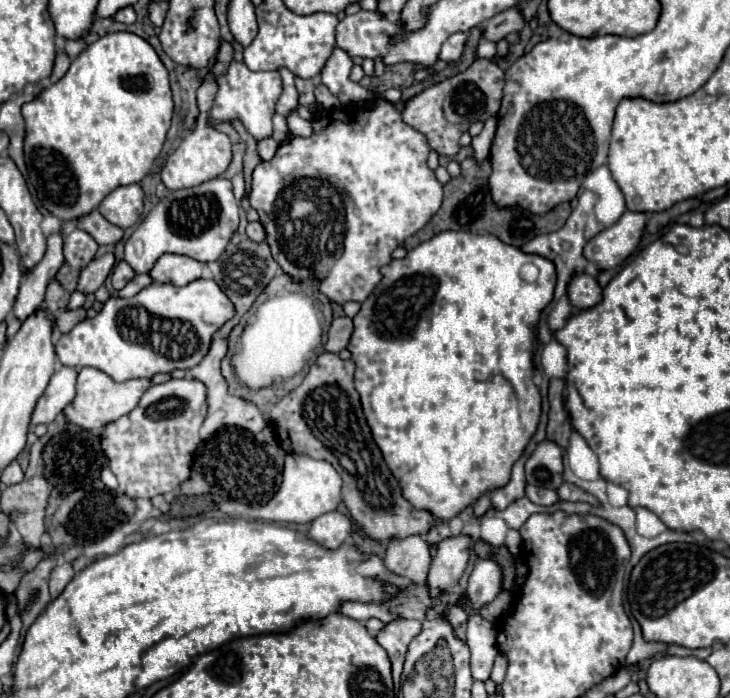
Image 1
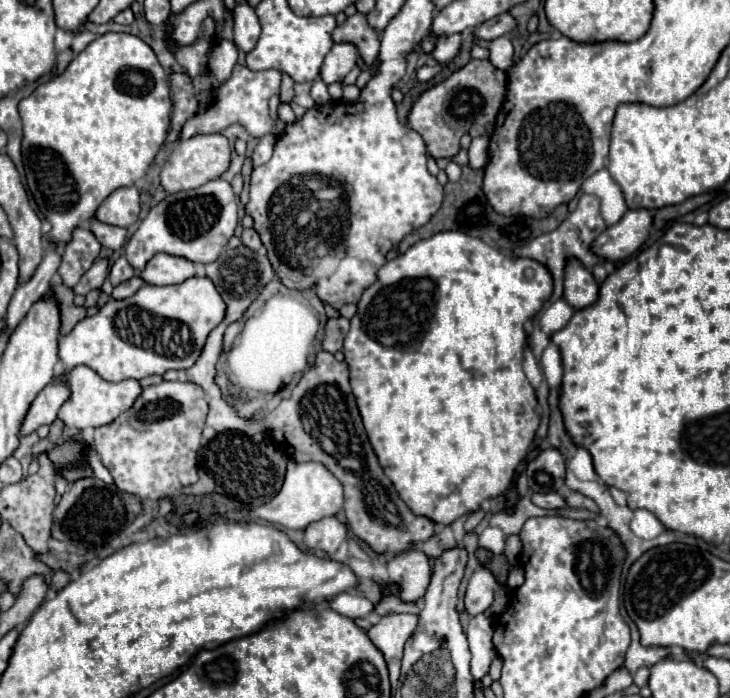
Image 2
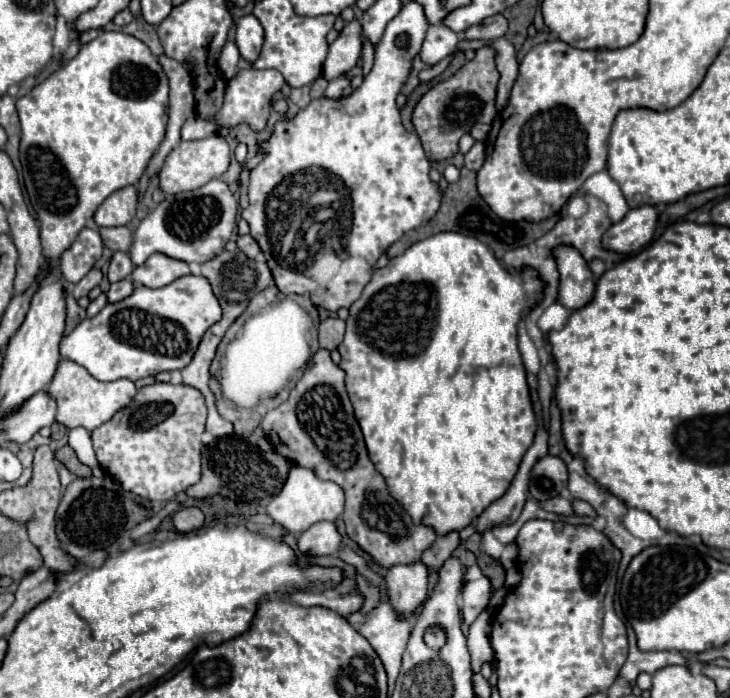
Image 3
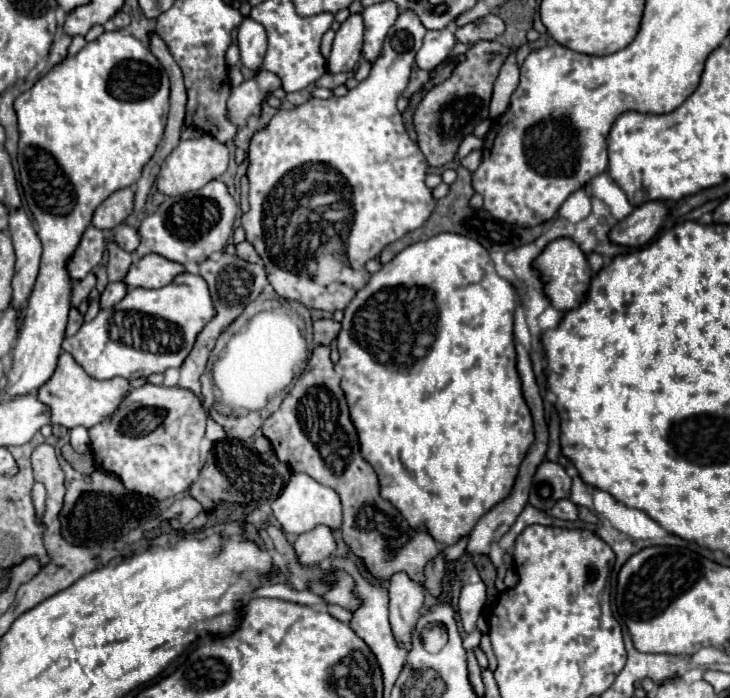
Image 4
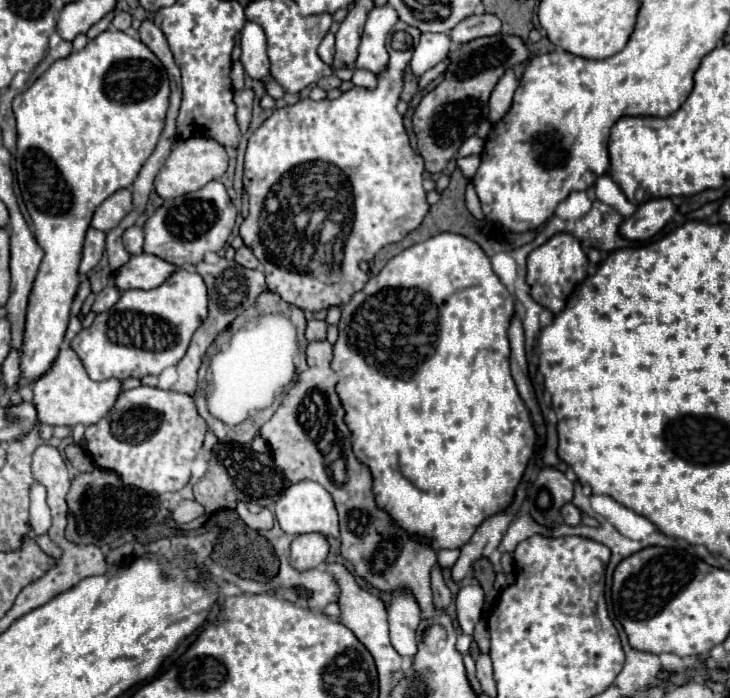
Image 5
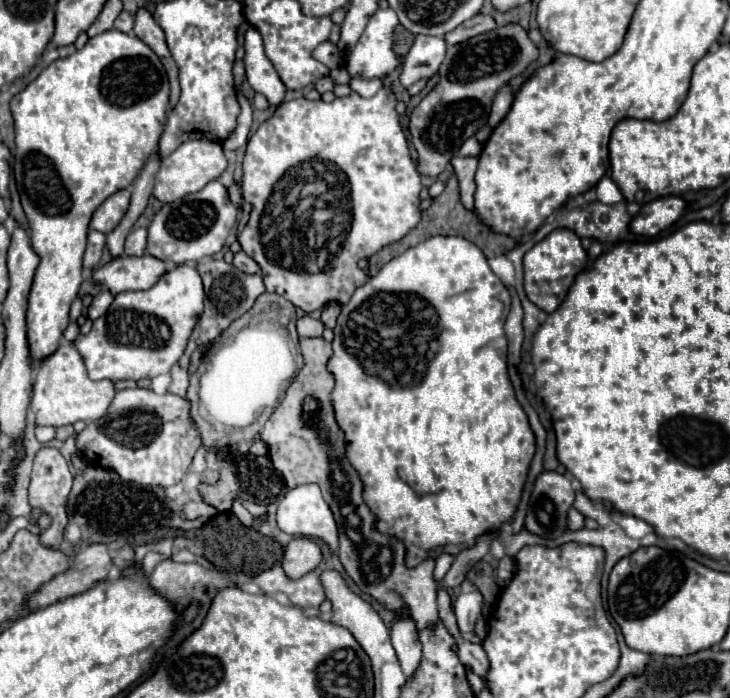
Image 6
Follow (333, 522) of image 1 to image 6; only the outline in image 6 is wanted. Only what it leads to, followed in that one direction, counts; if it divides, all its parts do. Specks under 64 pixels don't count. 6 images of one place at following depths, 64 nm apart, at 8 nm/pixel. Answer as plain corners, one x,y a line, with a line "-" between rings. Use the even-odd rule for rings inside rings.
294,538
282,556
282,568
292,576
292,580
298,580
300,576
312,572
322,560
320,546
310,538

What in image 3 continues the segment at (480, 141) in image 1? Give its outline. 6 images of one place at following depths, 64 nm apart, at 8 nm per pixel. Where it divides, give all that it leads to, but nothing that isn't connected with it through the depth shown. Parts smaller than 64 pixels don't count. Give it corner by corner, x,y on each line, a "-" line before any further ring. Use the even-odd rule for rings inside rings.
476,142
470,148
470,152
464,156
464,166
468,170
474,170
476,172
482,166
482,162
484,162
484,144
482,142

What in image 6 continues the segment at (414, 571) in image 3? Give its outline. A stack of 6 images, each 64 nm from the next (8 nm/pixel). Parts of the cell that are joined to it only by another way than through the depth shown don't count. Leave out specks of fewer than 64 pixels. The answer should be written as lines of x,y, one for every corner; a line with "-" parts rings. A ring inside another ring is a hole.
396,618
396,624
390,630
392,646
396,650
398,662
402,666
404,676
412,676
422,660
422,644
418,638
418,630
410,618

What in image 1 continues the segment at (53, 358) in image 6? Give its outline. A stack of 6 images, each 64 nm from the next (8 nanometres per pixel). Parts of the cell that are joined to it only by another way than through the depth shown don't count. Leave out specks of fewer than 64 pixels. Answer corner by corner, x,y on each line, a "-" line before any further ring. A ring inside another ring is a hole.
80,368
78,380
76,380
76,396
74,400
64,408
66,420
84,428
84,430
100,430
106,424
118,420
120,416
128,414
144,394
144,390
150,386
150,380
126,380
126,382
114,382
110,376
96,368

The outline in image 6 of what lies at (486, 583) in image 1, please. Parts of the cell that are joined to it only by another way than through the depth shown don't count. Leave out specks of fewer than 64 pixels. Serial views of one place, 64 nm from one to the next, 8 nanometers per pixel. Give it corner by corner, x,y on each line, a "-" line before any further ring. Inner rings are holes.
478,590
460,594
454,602
454,614
458,620
458,628
462,634
472,634
474,632
474,624
480,616
482,610
482,596

